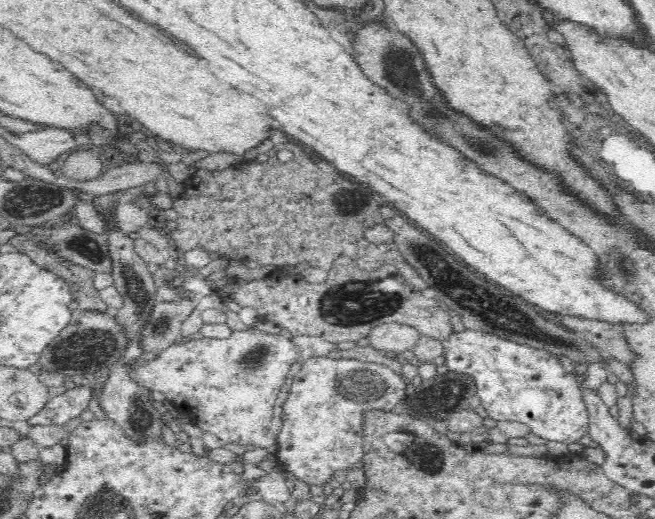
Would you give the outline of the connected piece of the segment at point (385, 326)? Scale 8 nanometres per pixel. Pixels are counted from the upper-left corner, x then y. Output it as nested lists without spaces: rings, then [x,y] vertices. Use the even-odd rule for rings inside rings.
[[[397,320],[382,322],[374,326],[370,332],[372,344],[382,350],[392,350],[392,354],[408,348],[410,344],[416,344],[416,340],[420,337],[417,328],[408,324],[398,324]]]

